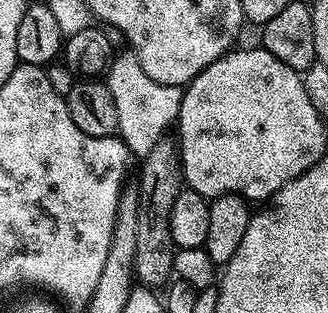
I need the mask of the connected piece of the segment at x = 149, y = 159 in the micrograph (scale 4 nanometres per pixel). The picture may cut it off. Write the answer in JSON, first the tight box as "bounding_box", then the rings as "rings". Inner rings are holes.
{"bounding_box":[134,138,184,290],"rings":[[[163,138],[147,156],[141,157],[140,164],[142,164],[142,181],[136,185],[140,230],[136,230],[134,275],[139,285],[158,290],[174,276],[176,249],[172,242],[170,218],[172,202],[176,202],[176,194],[180,194],[184,187],[182,162],[175,141]]]}

